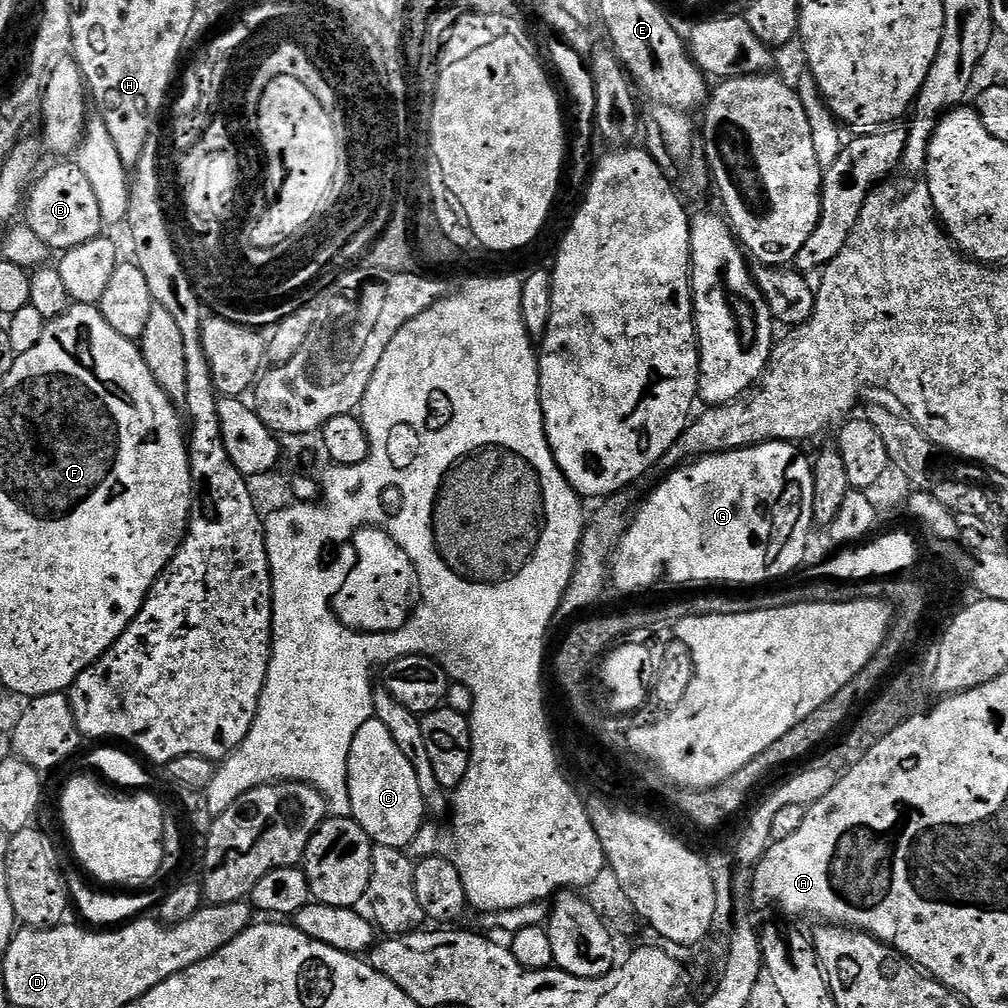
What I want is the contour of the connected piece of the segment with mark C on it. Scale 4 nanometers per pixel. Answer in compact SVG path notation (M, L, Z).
M374 718L362 722L358 734L354 734L348 759L348 789L351 819L366 830L373 845L407 849L426 823L422 789L418 787L414 766L398 750L398 742L394 742L390 730Z

